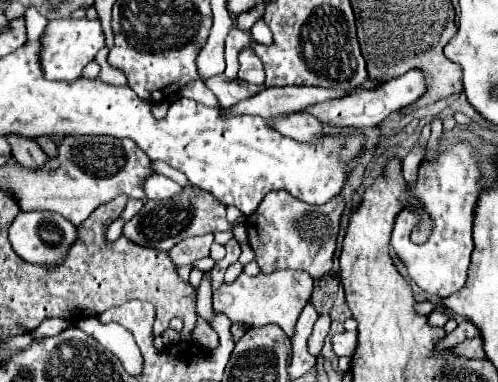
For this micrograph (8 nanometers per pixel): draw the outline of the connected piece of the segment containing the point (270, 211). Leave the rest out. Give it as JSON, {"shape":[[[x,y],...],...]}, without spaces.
{"shape":[[[271,191],[261,201],[255,215],[249,215],[245,221],[247,237],[255,251],[255,261],[261,273],[279,269],[303,269],[313,279],[327,275],[333,267],[333,253],[343,209],[343,195],[333,197],[325,205],[307,205],[291,197],[287,191]]]}

